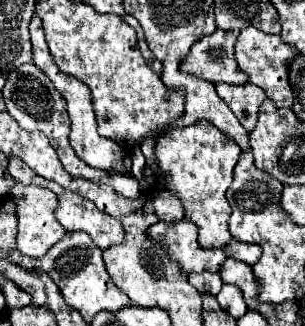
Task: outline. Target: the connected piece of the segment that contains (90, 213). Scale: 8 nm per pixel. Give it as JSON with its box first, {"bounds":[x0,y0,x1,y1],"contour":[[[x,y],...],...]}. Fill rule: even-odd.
{"bounds":[57,186,123,248],"contour":[[[57,186],[59,214],[57,220],[65,230],[81,230],[91,236],[99,248],[109,248],[123,242],[121,222],[95,208],[93,202]]]}

